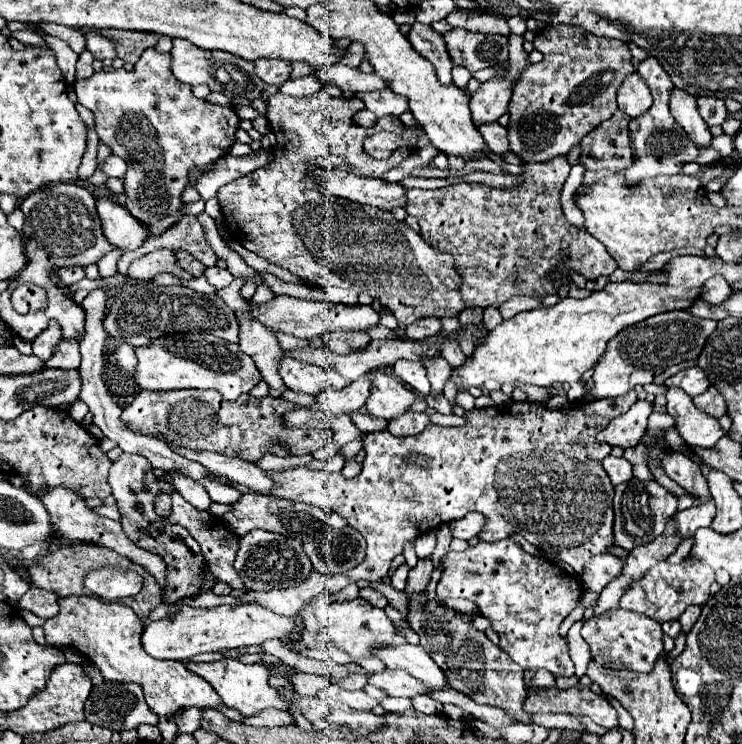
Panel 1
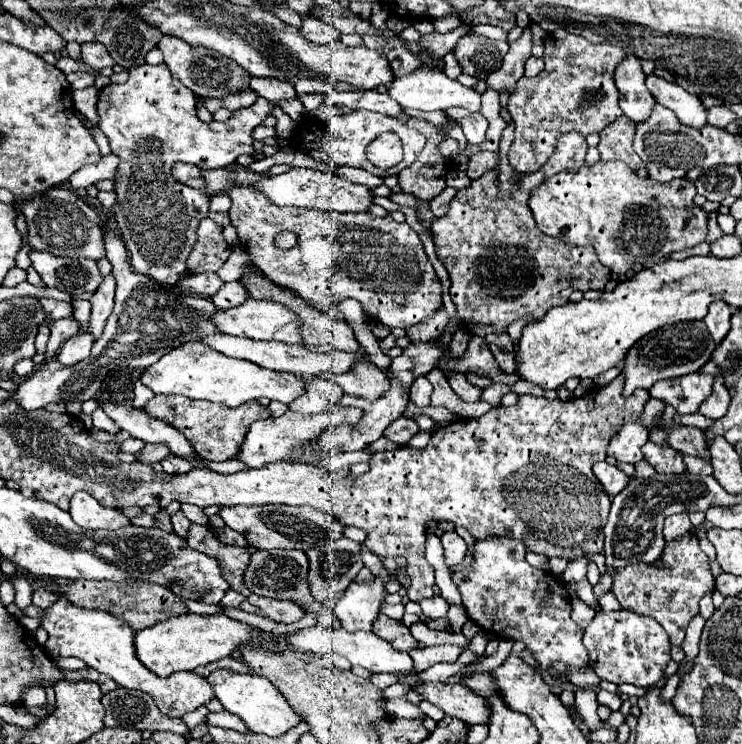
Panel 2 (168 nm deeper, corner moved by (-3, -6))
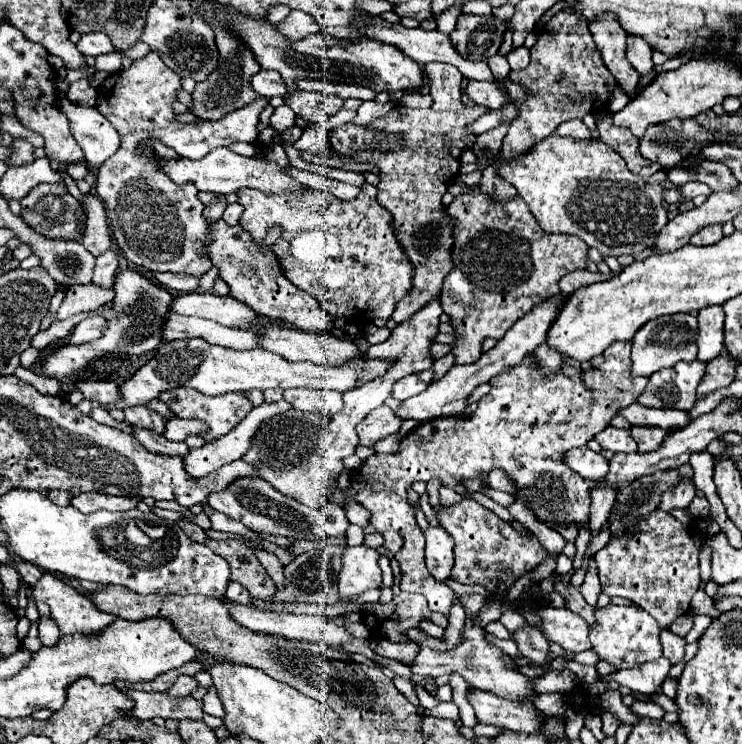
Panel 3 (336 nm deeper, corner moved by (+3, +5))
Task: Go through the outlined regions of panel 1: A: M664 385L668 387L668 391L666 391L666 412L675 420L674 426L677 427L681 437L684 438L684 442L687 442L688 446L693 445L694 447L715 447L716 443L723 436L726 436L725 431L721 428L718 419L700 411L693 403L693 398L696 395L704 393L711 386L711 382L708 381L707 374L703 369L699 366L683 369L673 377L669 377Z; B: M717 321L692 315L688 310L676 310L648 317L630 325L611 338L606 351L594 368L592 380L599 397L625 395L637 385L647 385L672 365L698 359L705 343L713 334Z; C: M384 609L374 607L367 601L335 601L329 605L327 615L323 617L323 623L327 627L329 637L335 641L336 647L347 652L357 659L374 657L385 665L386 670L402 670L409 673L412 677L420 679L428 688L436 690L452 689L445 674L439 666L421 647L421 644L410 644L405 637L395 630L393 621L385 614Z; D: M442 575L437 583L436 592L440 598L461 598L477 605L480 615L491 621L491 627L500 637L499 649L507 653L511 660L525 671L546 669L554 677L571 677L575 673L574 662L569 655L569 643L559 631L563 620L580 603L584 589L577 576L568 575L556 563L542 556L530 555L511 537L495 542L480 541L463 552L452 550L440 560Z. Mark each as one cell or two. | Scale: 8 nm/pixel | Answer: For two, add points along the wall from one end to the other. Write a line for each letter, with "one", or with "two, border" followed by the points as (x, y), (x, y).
A: two, border (668, 388), (680, 388), (692, 398)
B: one
C: two, border (405, 642), (400, 644), (377, 644), (370, 651), (372, 656)
D: one

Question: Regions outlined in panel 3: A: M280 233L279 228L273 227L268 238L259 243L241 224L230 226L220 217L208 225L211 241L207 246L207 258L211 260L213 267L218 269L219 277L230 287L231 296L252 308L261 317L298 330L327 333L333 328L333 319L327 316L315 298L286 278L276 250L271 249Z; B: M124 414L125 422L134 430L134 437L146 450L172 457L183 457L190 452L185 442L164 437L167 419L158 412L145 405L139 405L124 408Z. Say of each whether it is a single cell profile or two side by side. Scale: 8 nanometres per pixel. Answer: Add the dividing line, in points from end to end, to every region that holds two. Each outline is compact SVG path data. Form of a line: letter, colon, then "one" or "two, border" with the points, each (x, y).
A: one
B: two, border (129, 425), (139, 424), (142, 427), (162, 434)

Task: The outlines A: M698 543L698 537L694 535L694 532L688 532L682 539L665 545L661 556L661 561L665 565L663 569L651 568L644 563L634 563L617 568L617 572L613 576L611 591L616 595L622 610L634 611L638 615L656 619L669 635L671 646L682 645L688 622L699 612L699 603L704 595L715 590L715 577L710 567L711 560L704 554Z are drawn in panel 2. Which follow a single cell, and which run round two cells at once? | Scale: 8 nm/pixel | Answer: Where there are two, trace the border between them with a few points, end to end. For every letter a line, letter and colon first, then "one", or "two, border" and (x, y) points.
A: one

